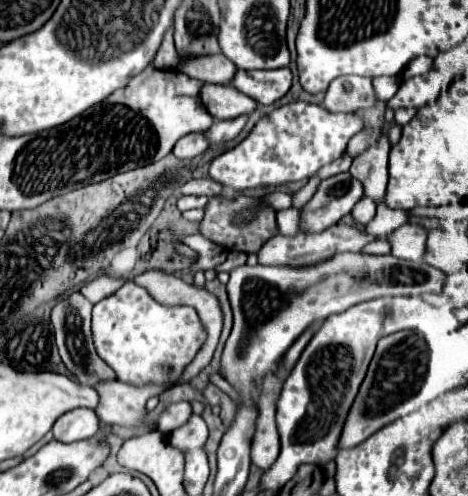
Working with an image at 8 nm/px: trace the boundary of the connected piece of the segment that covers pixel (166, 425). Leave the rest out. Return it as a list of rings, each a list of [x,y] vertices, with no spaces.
[[[177,402],[171,404],[159,418],[159,428],[163,434],[173,432],[173,428],[179,428],[181,424],[185,424],[189,420],[189,416],[193,414],[191,404],[189,402]]]

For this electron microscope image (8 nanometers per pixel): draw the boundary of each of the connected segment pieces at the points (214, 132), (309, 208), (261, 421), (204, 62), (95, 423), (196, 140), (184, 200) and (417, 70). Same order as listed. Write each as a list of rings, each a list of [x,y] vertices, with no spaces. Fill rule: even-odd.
[[[247,114],[245,116],[237,116],[235,120],[217,120],[213,124],[213,128],[207,130],[207,136],[211,142],[227,142],[231,138],[235,138],[243,126],[247,122]]]
[[[349,172],[321,180],[313,198],[299,210],[303,232],[321,232],[337,224],[349,214],[357,200],[363,196],[359,180],[351,178]]]
[[[261,412],[257,418],[257,432],[253,434],[253,464],[267,470],[279,456],[279,432],[275,412]]]
[[[217,54],[217,56],[195,56],[189,60],[181,60],[177,70],[201,82],[227,84],[233,78],[237,68],[229,58],[225,58],[223,54]]]
[[[77,408],[73,412],[63,414],[55,426],[53,436],[59,442],[77,442],[93,438],[99,430],[99,418],[91,408]]]
[[[193,132],[193,134],[187,134],[183,136],[175,148],[173,148],[173,154],[177,158],[193,158],[201,152],[205,152],[209,146],[209,140],[205,140],[205,132]]]
[[[181,196],[177,200],[177,208],[183,212],[183,210],[189,210],[189,208],[205,208],[205,204],[209,202],[207,196]]]
[[[419,56],[419,58],[415,58],[415,60],[409,62],[409,66],[407,66],[405,72],[403,72],[403,78],[423,74],[423,72],[427,72],[427,70],[431,68],[431,64],[433,64],[433,58],[429,58],[429,56]]]

